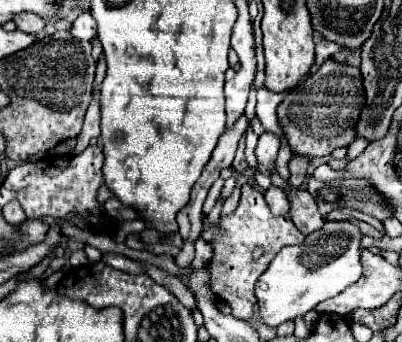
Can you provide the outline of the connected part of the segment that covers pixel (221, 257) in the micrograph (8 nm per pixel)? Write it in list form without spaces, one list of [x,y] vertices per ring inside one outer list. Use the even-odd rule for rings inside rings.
[[[245,184],[241,188],[241,200],[235,212],[229,216],[221,216],[219,226],[225,230],[223,238],[213,238],[213,258],[209,262],[209,286],[213,292],[225,300],[233,308],[233,316],[241,320],[249,320],[253,312],[255,300],[255,282],[267,270],[269,262],[275,254],[285,246],[297,246],[297,242],[305,240],[305,234],[297,230],[289,214],[275,216],[269,208],[265,210],[265,194]],[[261,248],[263,254],[259,260],[253,260],[253,250]]]

